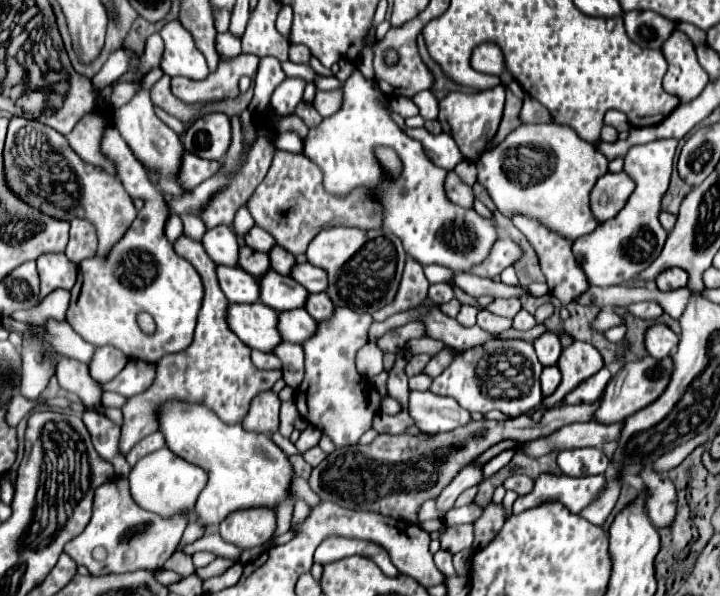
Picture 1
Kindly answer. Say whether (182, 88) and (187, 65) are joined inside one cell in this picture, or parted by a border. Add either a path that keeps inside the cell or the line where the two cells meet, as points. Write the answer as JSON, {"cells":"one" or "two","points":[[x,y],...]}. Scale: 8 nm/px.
{"cells":"two","points":[[171,78],[182,76],[194,81],[201,81],[206,80],[211,72]]}

